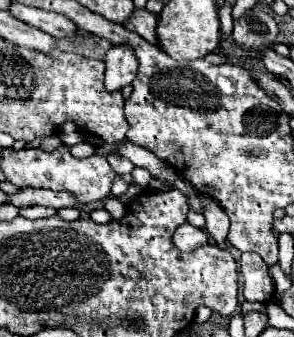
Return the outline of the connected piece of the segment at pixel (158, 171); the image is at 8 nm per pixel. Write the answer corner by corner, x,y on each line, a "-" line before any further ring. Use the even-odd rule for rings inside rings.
125,141
125,143
119,147
119,153
121,153
123,157
127,157
133,165
149,169
149,173
155,175
157,179
173,181
173,179
177,177
175,171
169,169
169,167
165,167
165,165
161,165
161,161
159,161
151,151
147,151
147,149
139,149
137,145
133,145
133,143
129,143
129,141

